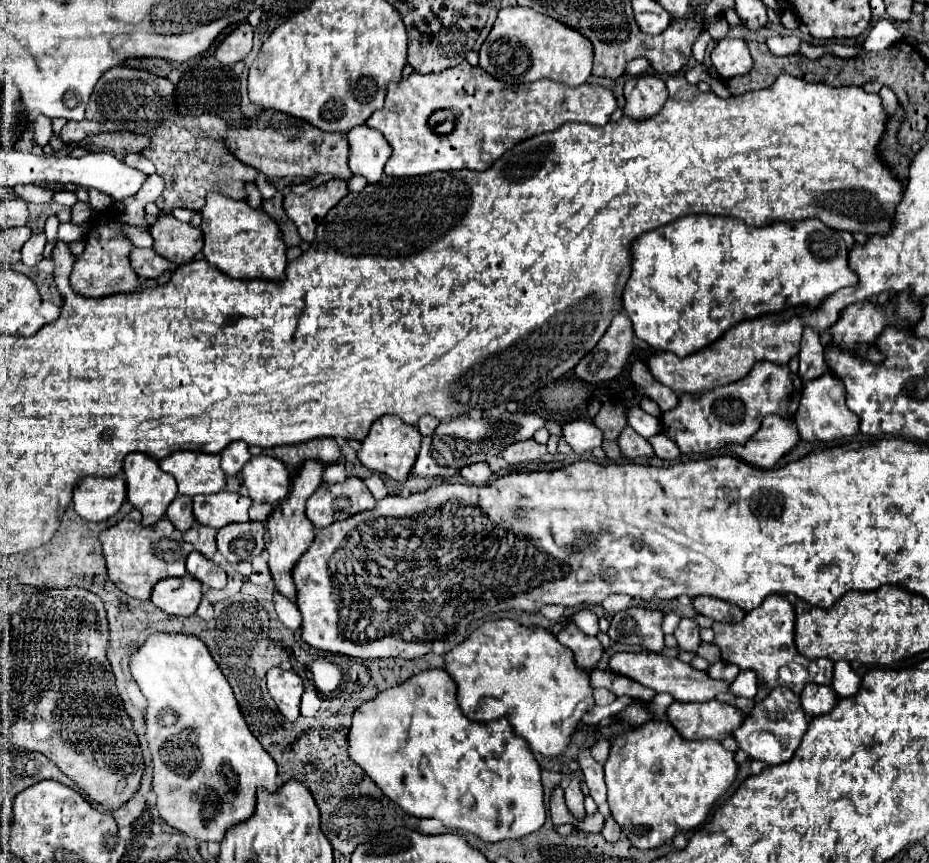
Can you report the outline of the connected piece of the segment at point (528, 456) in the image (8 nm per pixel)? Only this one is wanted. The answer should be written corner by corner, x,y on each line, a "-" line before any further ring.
523,440
517,444
511,444
509,448
503,450
503,458
509,464
523,464
529,460
537,460
543,458
547,454
547,448
535,440

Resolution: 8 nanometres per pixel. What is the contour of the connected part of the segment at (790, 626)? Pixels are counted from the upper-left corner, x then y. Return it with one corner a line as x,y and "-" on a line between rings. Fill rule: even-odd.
771,594
771,596
767,596
767,600
763,600
763,604
759,608
747,612
741,622
735,622
735,624
713,622
711,628
715,632
713,644
721,650
721,658
729,664
739,666
741,670
753,670
757,674
759,684
763,684
767,690
783,686
777,672
781,666
785,666
789,662
797,662
797,664
805,666
811,672
811,678
815,684
825,684
825,686
831,684
831,678
833,678
831,660
807,660
797,652
795,640
793,640
795,612
793,612
791,602
785,596

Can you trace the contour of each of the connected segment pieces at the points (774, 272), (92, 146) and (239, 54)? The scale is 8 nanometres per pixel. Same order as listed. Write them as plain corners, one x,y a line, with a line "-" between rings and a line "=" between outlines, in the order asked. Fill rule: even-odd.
689,214
685,218
679,218
671,224
665,224
657,230
651,230
651,232
645,232
645,236
639,236
631,248
633,252
633,272
631,272
631,278
625,286
625,292
623,292
623,306
625,306
625,312
627,316
631,318
633,322
633,330
635,330
635,336
639,336
641,340
645,340
653,350
665,350
665,352
673,352
677,356
687,356
687,354
693,354
697,352
699,348
705,348
707,344
711,344
713,340
717,340
723,332
727,332
727,328
743,322
743,320
751,320
755,316
763,316
763,314
779,314
781,310
787,308
793,308
793,306
801,306
801,304
807,304
807,306
813,306
817,308
827,296
835,294
839,288
845,288
845,286
855,286
857,284
857,274
849,270
849,250
847,250
847,244
845,240
841,238
841,234
837,230
831,230
829,226
825,226
821,220
815,220
815,218
809,218
809,220
801,220
801,222
777,222
773,226
763,226
763,228
751,228
747,224
743,224
739,218
725,218
725,216
707,216
707,214
701,214
701,216
695,216
695,214
=
101,132
87,138
87,150
89,152
109,152
123,160
131,152
141,152
149,142
147,134
135,134
135,132
=
245,22
239,24
229,36
225,36
225,40
215,52
215,58
221,66
231,66
245,60
251,48
253,48
253,28
249,26
249,22

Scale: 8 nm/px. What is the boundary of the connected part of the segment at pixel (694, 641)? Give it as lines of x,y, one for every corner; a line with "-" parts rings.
683,618
677,626
677,630
673,632
673,636
679,642
679,648
685,652
697,652
701,640
699,640
699,626
695,624
695,620
691,618

